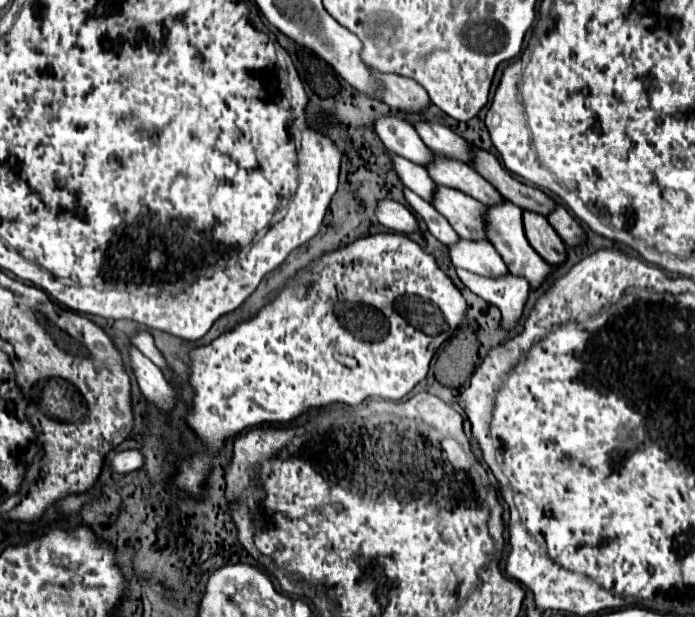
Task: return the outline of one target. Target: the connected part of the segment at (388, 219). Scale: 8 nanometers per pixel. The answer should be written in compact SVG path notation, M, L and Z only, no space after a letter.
M390 198L380 200L376 204L376 218L378 218L378 222L382 226L386 226L392 232L404 232L404 234L408 234L408 232L418 230L414 214L404 204L394 202Z

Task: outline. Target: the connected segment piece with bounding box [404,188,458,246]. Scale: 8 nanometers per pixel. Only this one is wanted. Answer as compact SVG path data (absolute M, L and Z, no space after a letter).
M404 188L404 198L406 202L412 206L412 210L426 222L428 230L442 242L442 244L454 244L458 240L458 234L452 230L452 226L444 220L444 216L426 200L422 200L418 194L414 194L412 190Z

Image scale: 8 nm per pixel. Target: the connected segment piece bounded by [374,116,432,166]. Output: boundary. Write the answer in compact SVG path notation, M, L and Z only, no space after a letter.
M380 116L378 120L374 120L374 130L390 152L414 160L420 166L430 162L432 154L410 122L396 116Z

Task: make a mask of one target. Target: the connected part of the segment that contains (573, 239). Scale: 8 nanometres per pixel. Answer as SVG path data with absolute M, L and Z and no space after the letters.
M556 204L556 208L546 216L550 226L558 232L558 236L568 244L568 246L576 246L584 240L584 232L578 226L578 222L566 212L564 206Z

